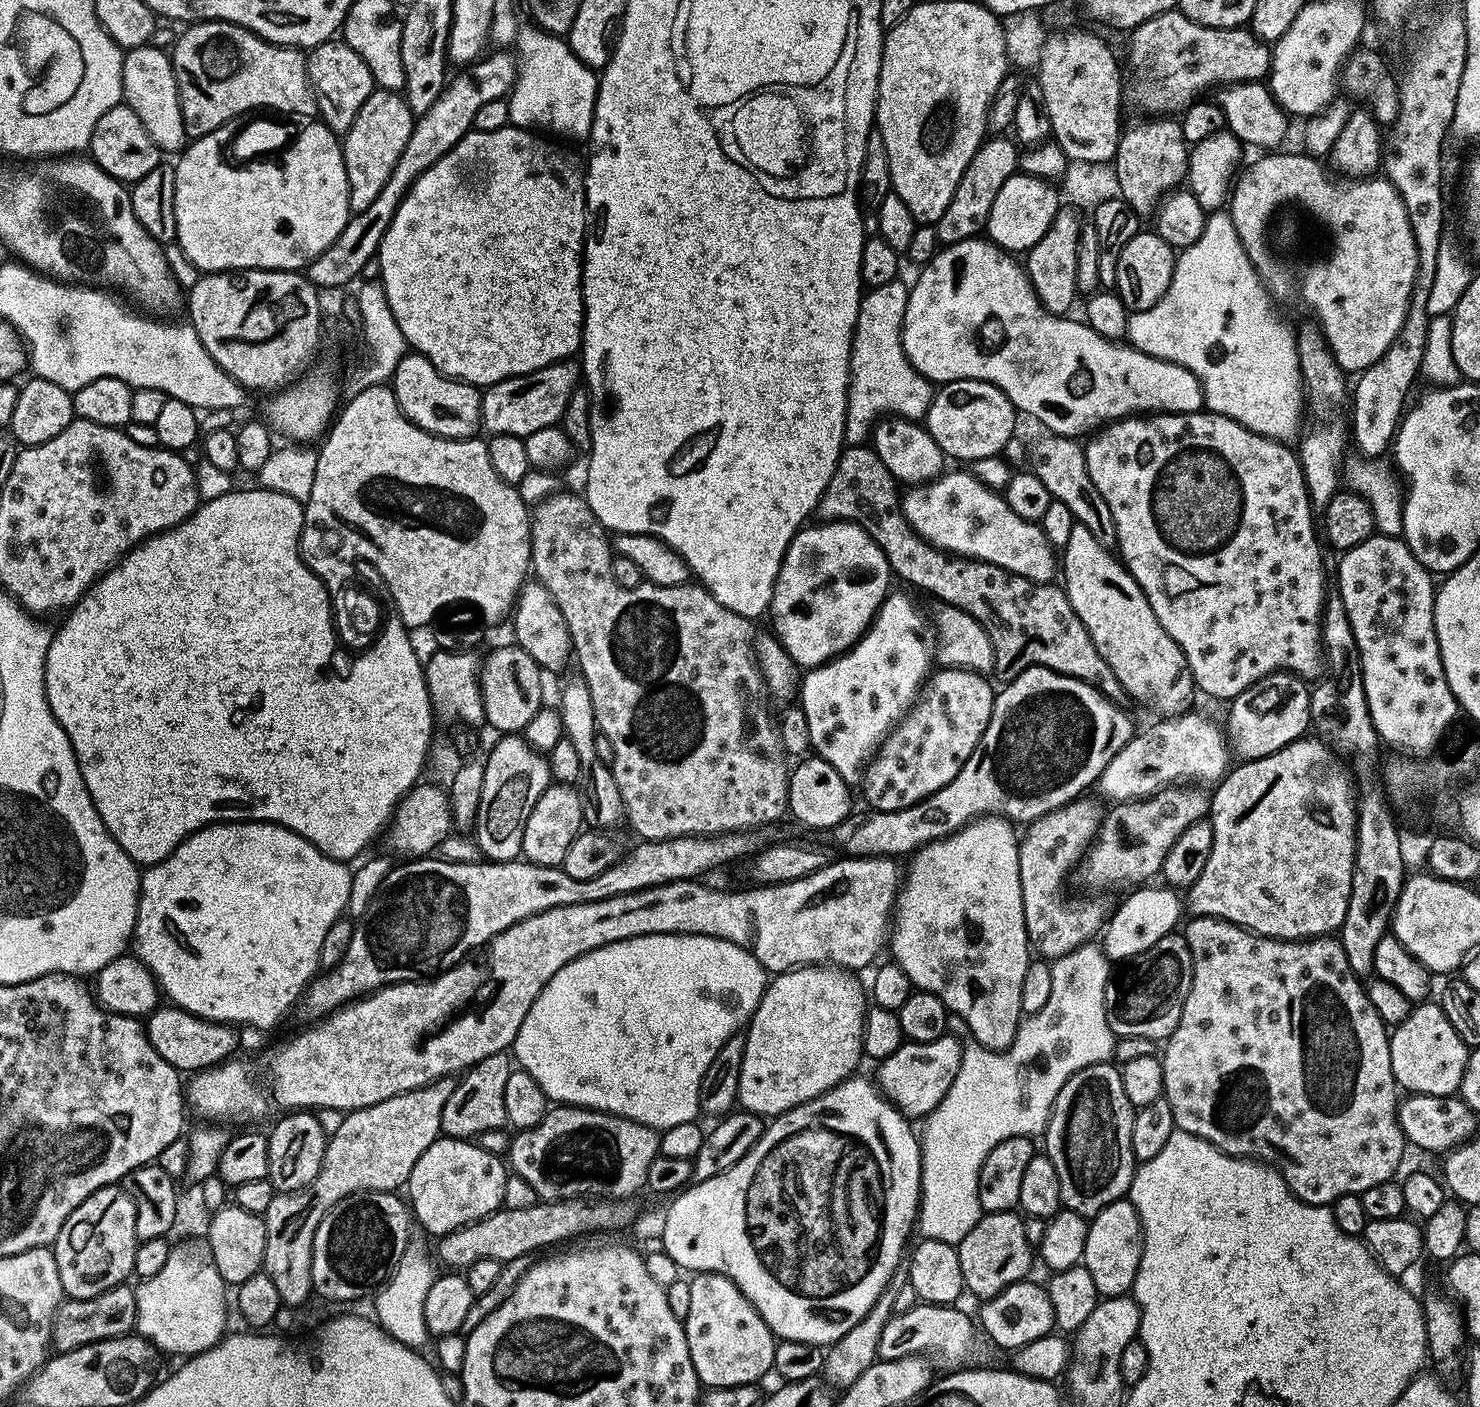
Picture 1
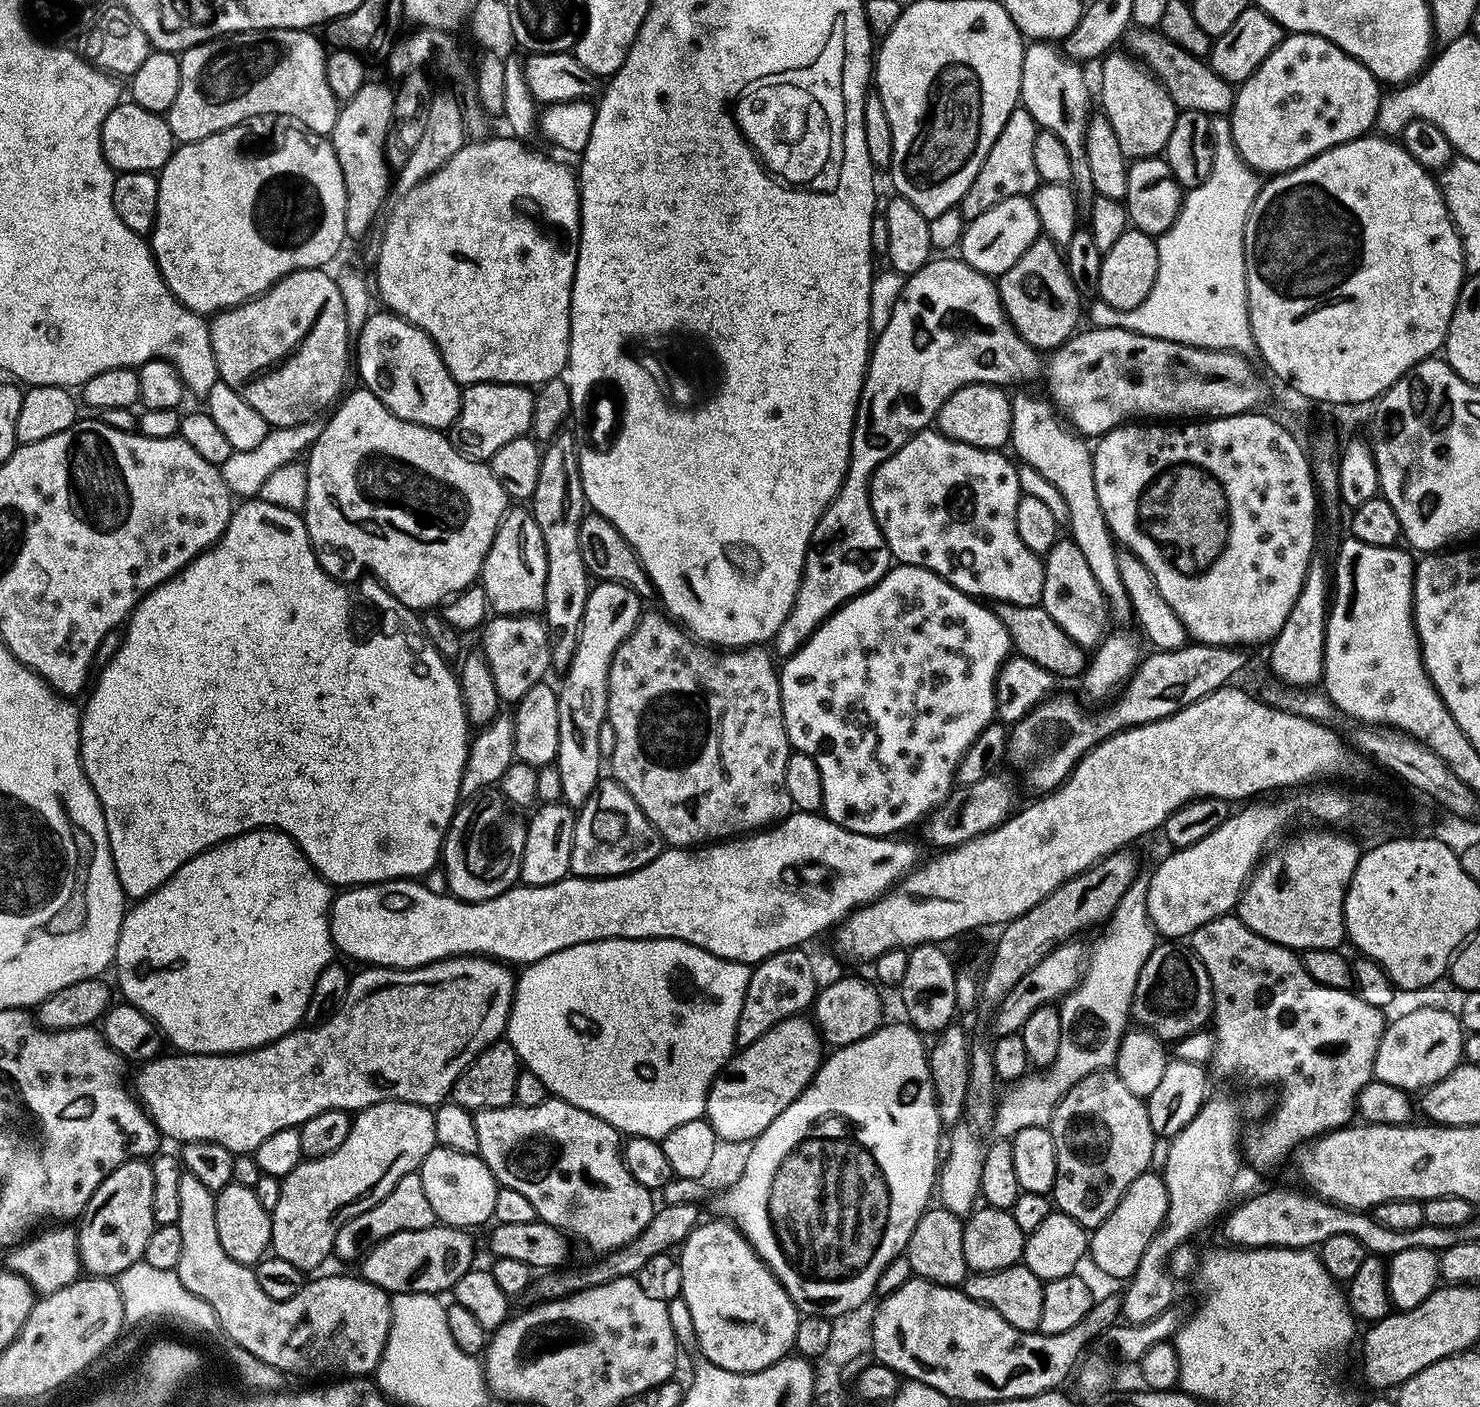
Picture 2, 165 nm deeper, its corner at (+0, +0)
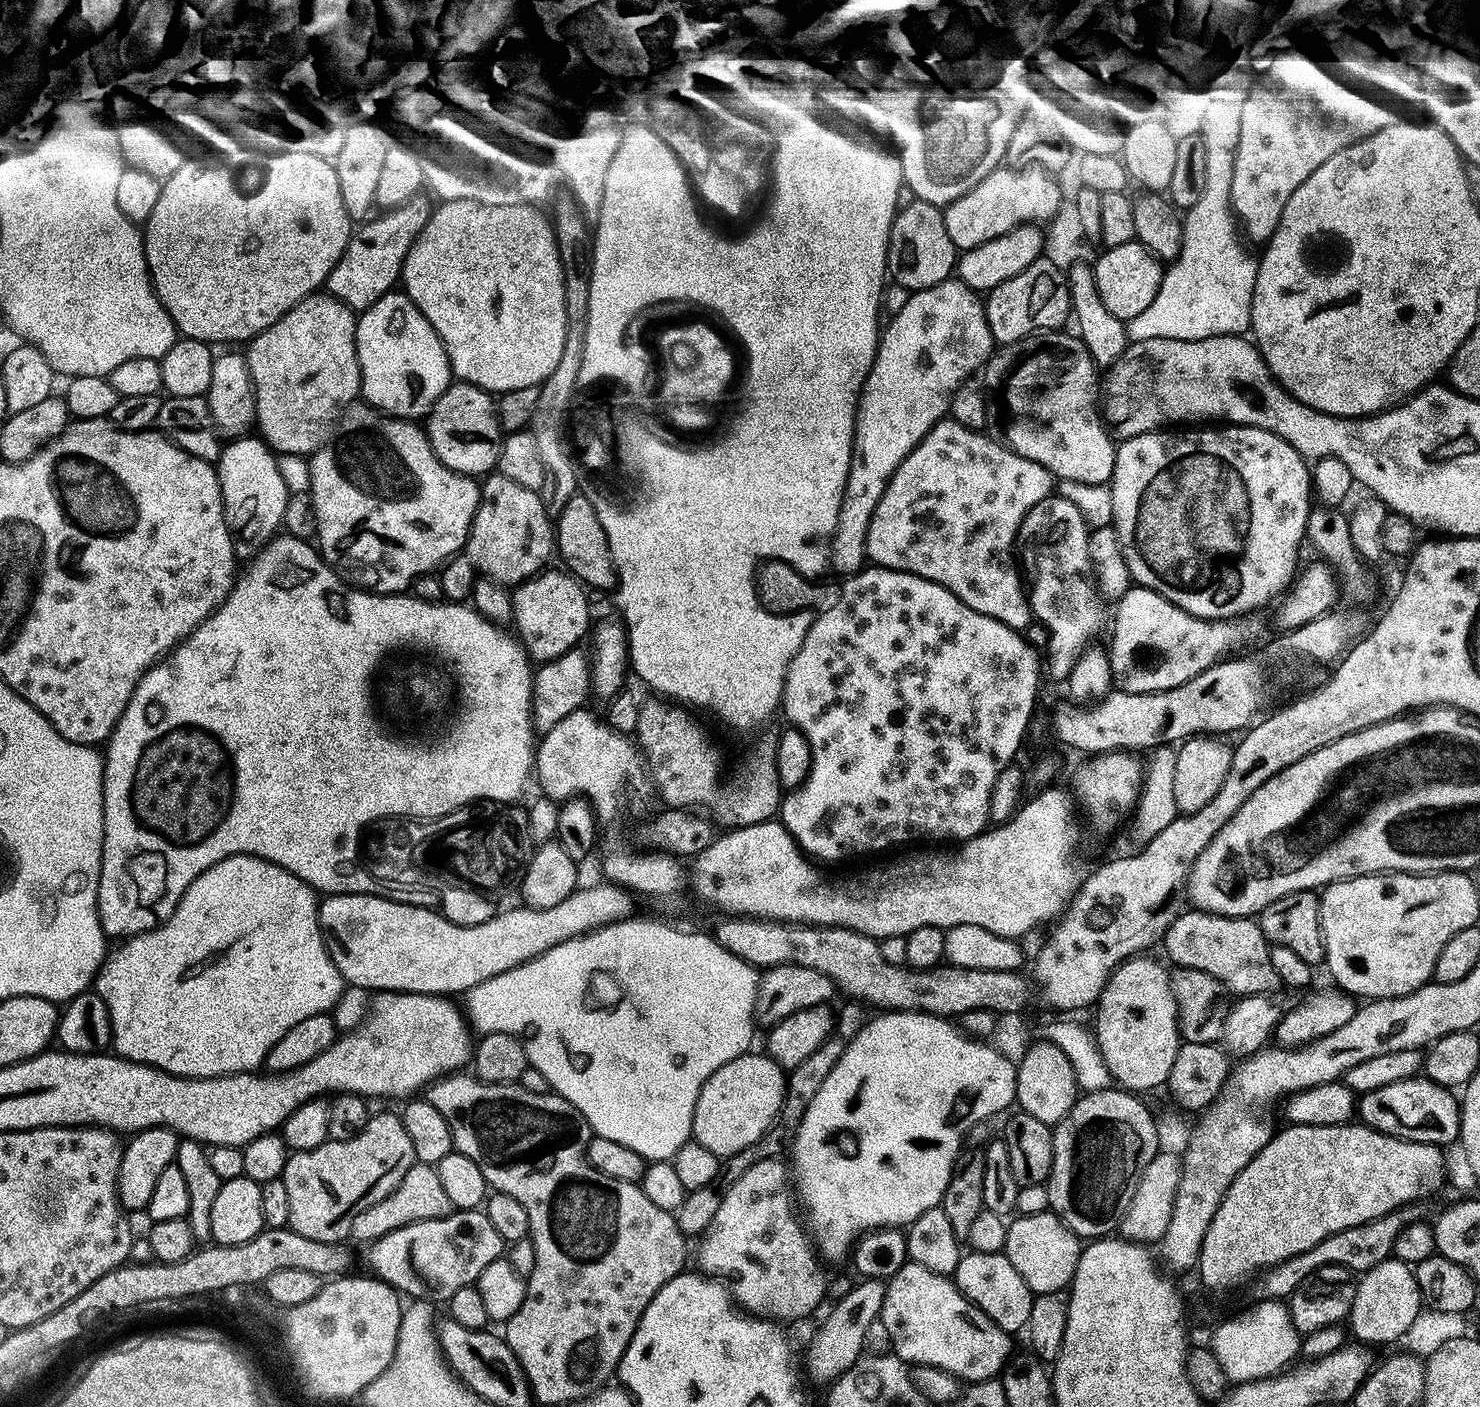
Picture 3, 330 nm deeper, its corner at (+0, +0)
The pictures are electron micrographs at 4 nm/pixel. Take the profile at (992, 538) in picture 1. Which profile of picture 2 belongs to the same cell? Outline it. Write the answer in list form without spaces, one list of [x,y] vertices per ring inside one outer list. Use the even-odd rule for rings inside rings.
[[[938,430],[914,432],[908,437],[908,441],[889,460],[882,462],[876,467],[876,473],[872,475],[872,483],[868,485],[868,497],[870,498],[872,513],[876,519],[876,525],[882,530],[886,546],[892,551],[892,558],[896,564],[913,564],[919,568],[930,570],[934,574],[938,574],[946,582],[950,582],[950,586],[954,586],[959,592],[964,592],[967,596],[979,598],[984,602],[996,600],[995,603],[997,605],[1037,606],[1042,598],[1042,582],[1045,580],[1044,561],[1037,553],[1031,552],[1028,549],[1026,542],[1022,542],[1022,538],[1018,538],[1016,511],[1018,510],[1018,502],[1022,495],[1020,490],[1020,474],[1017,465],[1015,463],[1012,465],[1003,456],[1004,454],[1000,450],[975,448],[966,442],[951,440],[943,436]]]

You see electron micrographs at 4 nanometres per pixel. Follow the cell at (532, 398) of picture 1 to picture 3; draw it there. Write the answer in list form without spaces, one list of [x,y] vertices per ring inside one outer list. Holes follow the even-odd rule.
[[[453,382],[428,413],[426,435],[436,457],[447,468],[461,472],[463,476],[480,478],[497,467],[506,431],[501,424],[493,393],[473,384]]]

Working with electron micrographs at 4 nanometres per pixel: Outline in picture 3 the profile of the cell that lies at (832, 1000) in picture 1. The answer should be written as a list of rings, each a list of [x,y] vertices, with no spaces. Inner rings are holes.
[[[749,1050],[726,1062],[702,1086],[694,1106],[692,1140],[721,1158],[738,1154],[766,1134],[784,1104],[785,1069],[763,1051]]]

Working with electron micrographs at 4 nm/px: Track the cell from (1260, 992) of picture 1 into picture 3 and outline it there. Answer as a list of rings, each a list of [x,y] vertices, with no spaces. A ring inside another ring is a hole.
[[[1181,911],[1180,916],[1174,918],[1170,930],[1166,930],[1162,948],[1172,955],[1173,965],[1202,970],[1218,978],[1225,989],[1237,997],[1272,994],[1282,984],[1271,961],[1270,941],[1265,938],[1259,923],[1246,916]]]

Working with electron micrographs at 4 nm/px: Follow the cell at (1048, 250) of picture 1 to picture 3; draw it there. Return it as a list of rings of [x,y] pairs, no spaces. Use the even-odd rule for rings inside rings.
[[[1045,258],[1034,261],[1022,274],[1014,274],[1014,278],[1006,278],[998,286],[994,286],[983,297],[982,309],[988,323],[988,330],[993,341],[1003,346],[1023,340],[1025,336],[1060,330],[1065,327],[1064,319],[1070,316],[1070,301],[1067,291],[1056,281],[1058,275]]]

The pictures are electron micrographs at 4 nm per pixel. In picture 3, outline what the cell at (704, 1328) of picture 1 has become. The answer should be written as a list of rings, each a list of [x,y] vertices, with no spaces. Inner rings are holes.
[[[780,1158],[758,1162],[750,1166],[750,1170],[746,1170],[746,1174],[742,1174],[742,1178],[734,1182],[734,1186],[728,1188],[722,1198],[722,1206],[718,1206],[718,1214],[714,1214],[714,1222],[710,1222],[710,1226],[698,1240],[699,1271],[712,1278],[732,1276],[730,1292],[735,1303],[745,1313],[763,1314],[773,1322],[800,1320],[803,1316],[810,1315],[819,1306],[820,1299],[824,1300],[826,1296],[826,1275],[820,1269],[821,1261],[810,1243],[809,1233],[801,1217],[799,1220],[792,1209],[792,1200],[794,1204],[789,1165]]]

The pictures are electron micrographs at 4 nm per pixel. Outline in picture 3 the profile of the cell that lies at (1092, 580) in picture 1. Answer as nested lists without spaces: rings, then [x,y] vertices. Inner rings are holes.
[[[1064,330],[1041,332],[1003,345],[989,356],[982,376],[987,387],[993,393],[996,391],[1004,403],[1002,440],[1012,451],[1046,466],[1057,481],[1108,484],[1114,470],[1117,445],[1114,440],[1112,444],[1111,434],[1104,429],[1106,416],[1102,411],[1102,384],[1099,379],[1096,381],[1098,368],[1088,356],[1082,341],[1066,333]]]

